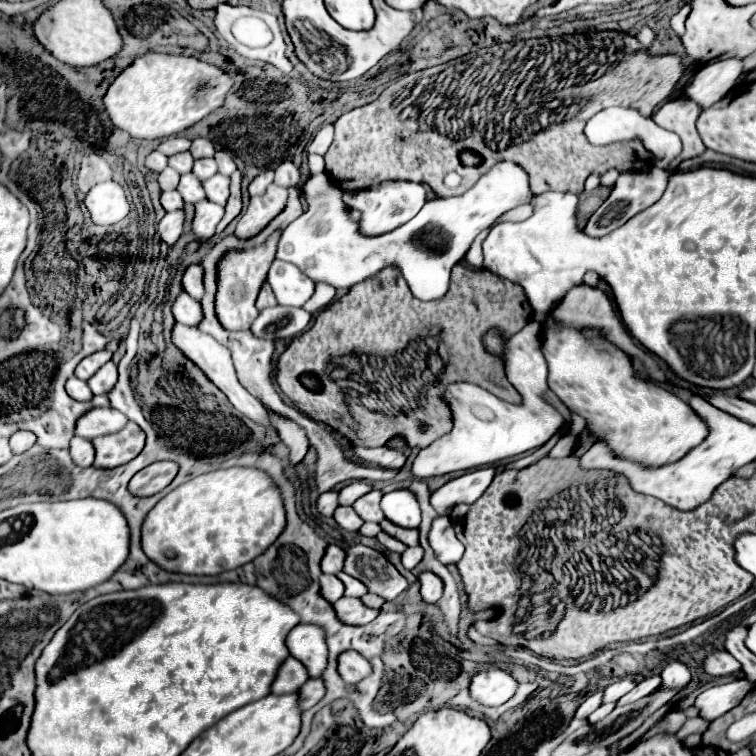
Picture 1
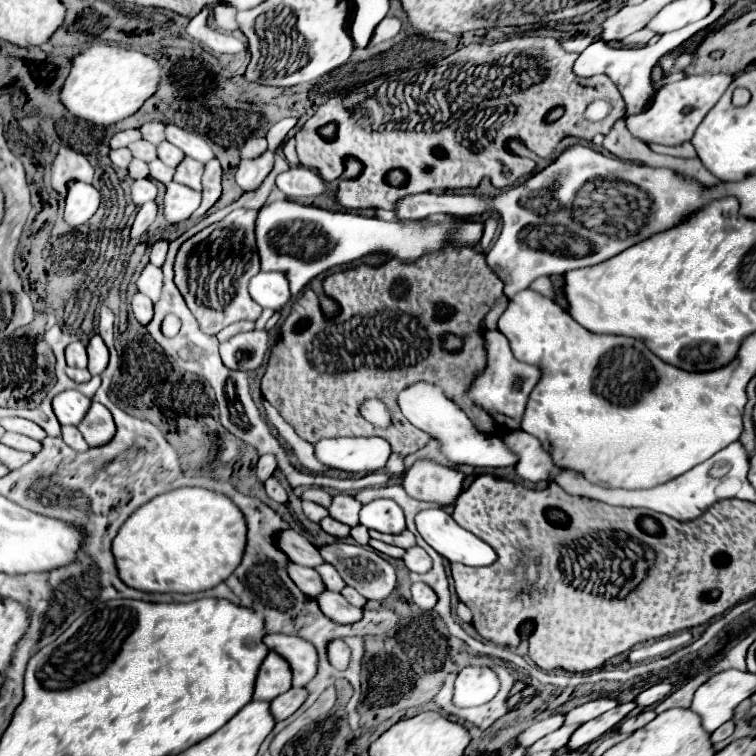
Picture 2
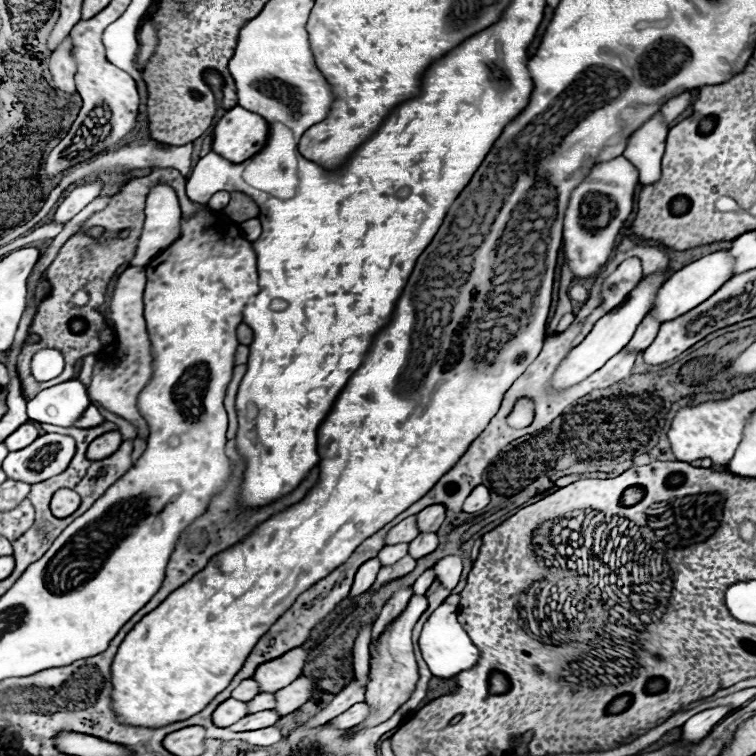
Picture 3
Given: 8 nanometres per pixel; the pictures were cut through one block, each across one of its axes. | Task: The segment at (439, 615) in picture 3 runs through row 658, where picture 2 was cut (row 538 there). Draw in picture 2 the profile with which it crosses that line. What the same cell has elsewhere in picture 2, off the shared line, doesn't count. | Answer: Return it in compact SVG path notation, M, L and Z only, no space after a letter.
M428 508L416 514L416 526L422 538L448 562L462 562L468 566L488 566L496 560L496 552L460 528L444 508Z

